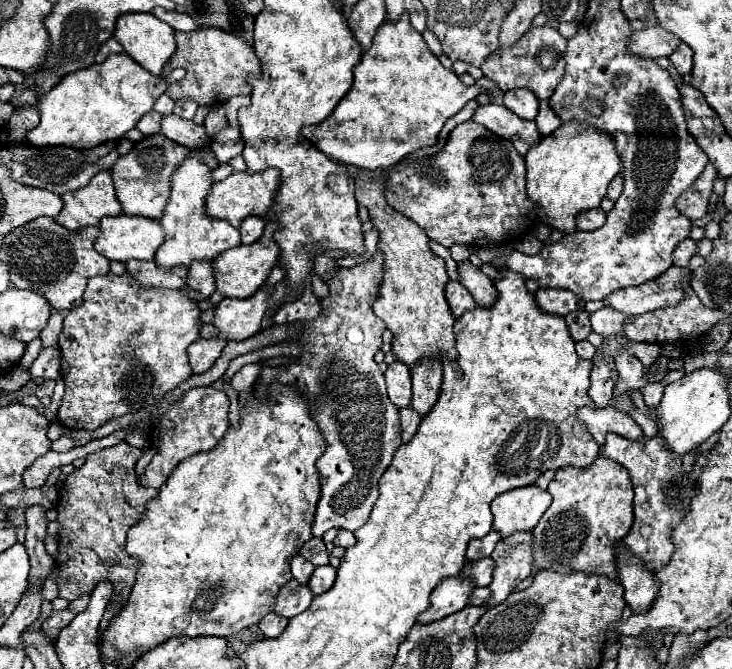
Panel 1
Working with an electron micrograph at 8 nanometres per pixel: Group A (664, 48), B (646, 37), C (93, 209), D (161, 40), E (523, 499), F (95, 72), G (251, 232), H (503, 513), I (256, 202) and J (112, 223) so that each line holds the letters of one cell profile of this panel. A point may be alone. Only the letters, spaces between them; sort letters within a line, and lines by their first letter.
A B
C
D
E H
F
G
I
J

